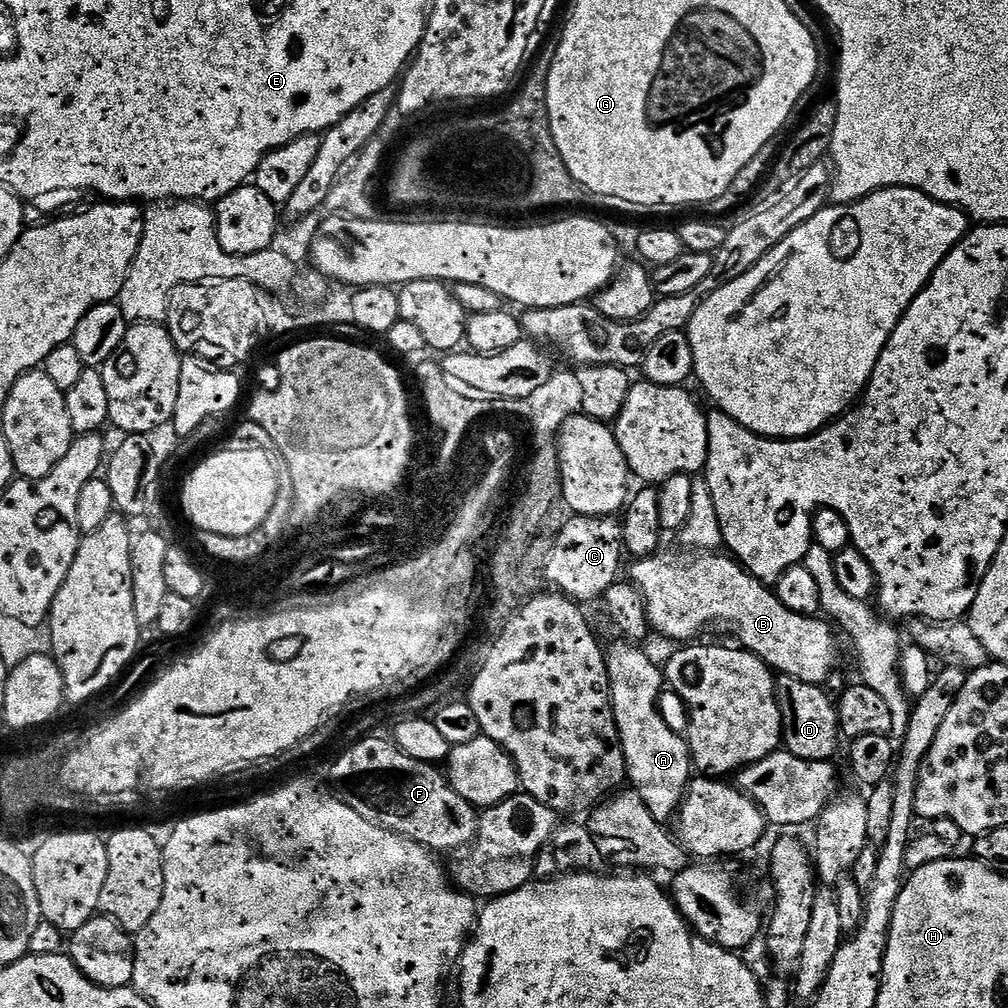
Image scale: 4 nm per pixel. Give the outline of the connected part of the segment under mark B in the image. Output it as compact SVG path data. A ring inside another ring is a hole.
M712 550L692 554L681 564L657 558L635 561L630 580L644 595L651 631L668 640L692 642L711 624L733 624L741 640L737 641L769 668L807 684L823 685L840 660L833 625L815 615L792 612L769 585L755 580L739 560L728 554L716 555L720 554Z

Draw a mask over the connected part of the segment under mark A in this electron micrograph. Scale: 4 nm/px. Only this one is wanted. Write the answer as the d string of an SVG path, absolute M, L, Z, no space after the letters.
M618 640L611 647L607 647L605 660L611 688L612 709L627 762L627 777L630 782L632 780L633 784L631 785L642 797L648 810L652 812L652 816L656 817L658 821L666 822L671 815L673 817L677 813L681 806L692 778L690 772L694 770L694 761L687 739L681 733L680 735L676 734L668 726L657 708L662 686L665 687L666 684L663 669L661 667L659 669L642 649L630 644L631 641L624 640Z

